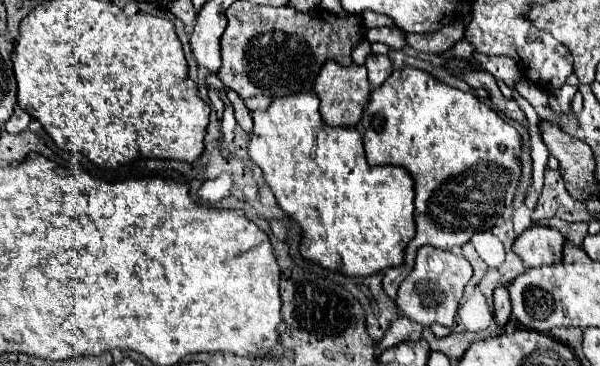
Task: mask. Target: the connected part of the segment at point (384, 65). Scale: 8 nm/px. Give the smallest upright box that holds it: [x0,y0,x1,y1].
[366,55,392,87]

